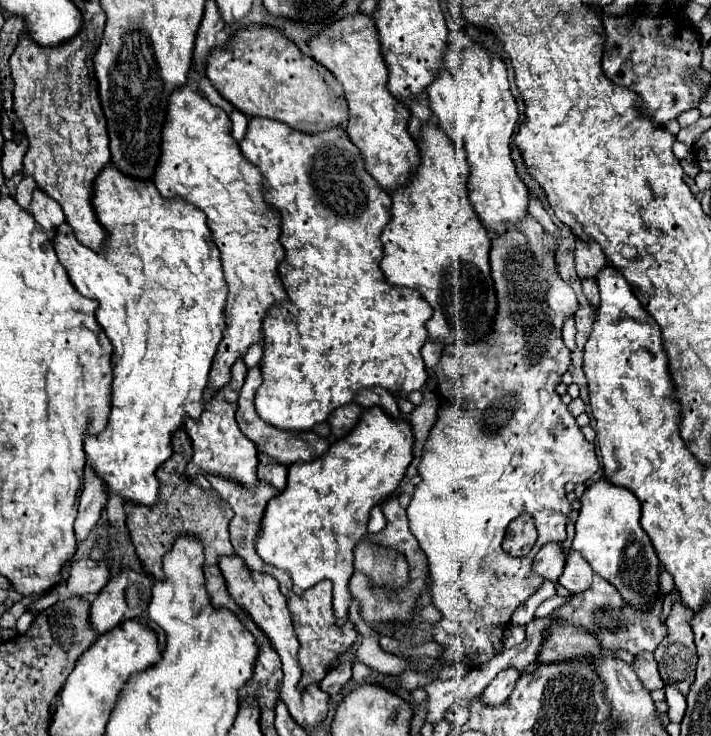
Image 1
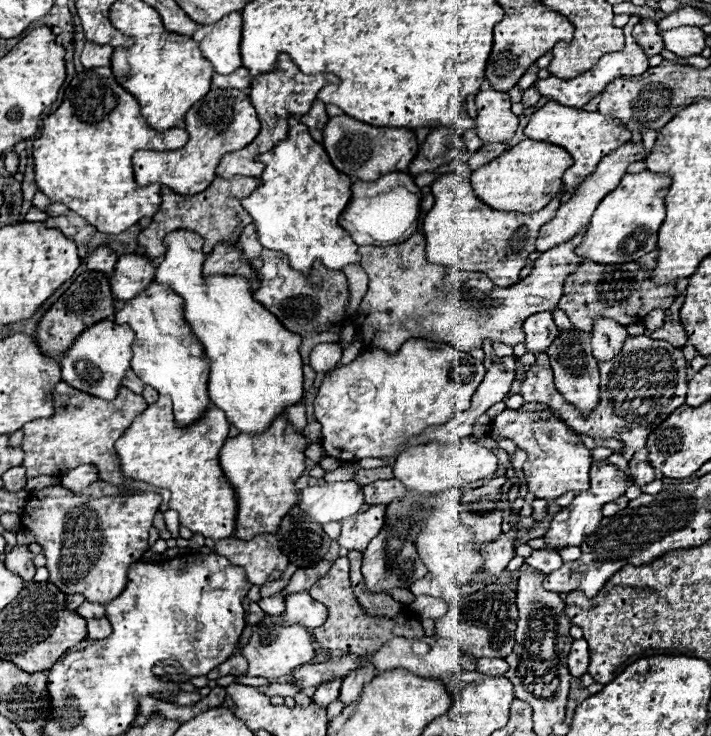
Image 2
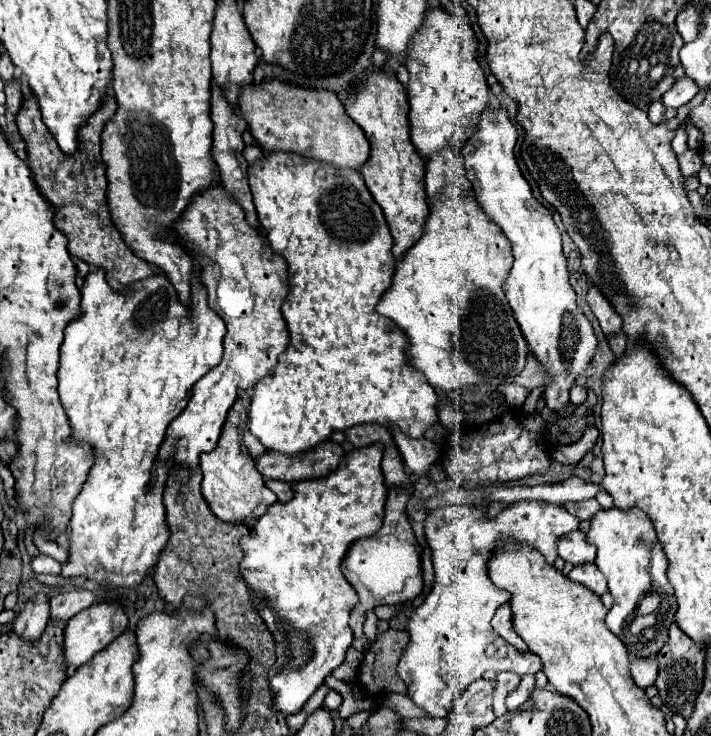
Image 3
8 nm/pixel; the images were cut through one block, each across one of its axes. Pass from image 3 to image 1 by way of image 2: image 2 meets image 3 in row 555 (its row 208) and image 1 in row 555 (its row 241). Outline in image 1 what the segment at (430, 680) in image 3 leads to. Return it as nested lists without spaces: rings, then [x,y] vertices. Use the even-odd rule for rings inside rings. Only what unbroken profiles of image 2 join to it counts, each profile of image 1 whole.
[[[530,216],[530,220],[526,220],[526,224],[522,224],[522,228],[518,228],[518,232],[510,232],[510,236],[500,236],[492,240],[492,252],[490,252],[490,266],[492,266],[492,276],[494,276],[494,286],[498,290],[498,320],[494,320],[494,328],[498,328],[498,332],[494,332],[494,340],[486,340],[486,344],[454,344],[450,348],[444,348],[442,358],[438,362],[438,366],[434,368],[436,376],[438,376],[438,394],[450,394],[450,398],[444,396],[444,400],[456,400],[450,406],[442,406],[438,410],[438,422],[434,424],[434,428],[430,430],[430,440],[422,452],[422,464],[420,464],[420,476],[422,482],[416,486],[412,502],[408,506],[408,520],[410,520],[410,530],[416,536],[416,540],[420,542],[420,548],[424,550],[426,558],[428,558],[428,570],[430,570],[430,598],[432,604],[440,610],[442,618],[434,624],[432,634],[434,634],[434,642],[438,642],[444,648],[444,654],[438,656],[438,662],[432,664],[428,670],[424,670],[426,676],[436,678],[438,670],[442,666],[450,666],[450,664],[464,664],[470,668],[476,668],[480,664],[486,664],[488,660],[492,660],[502,648],[502,634],[506,630],[506,626],[512,620],[512,614],[518,610],[518,606],[522,602],[526,602],[544,582],[542,576],[538,576],[532,568],[534,556],[538,554],[538,550],[552,542],[552,540],[566,540],[566,524],[568,524],[568,516],[572,512],[572,506],[566,498],[566,482],[586,482],[590,480],[598,466],[596,460],[596,452],[594,452],[594,444],[590,444],[580,428],[574,422],[574,416],[568,412],[566,404],[562,404],[560,396],[556,394],[556,386],[560,384],[560,376],[566,372],[566,368],[570,366],[570,350],[566,348],[566,344],[562,342],[562,322],[566,320],[566,316],[574,314],[578,310],[578,300],[576,294],[572,290],[572,286],[568,286],[560,274],[556,272],[556,262],[554,262],[554,250],[558,248],[556,240],[544,232],[544,228]],[[522,514],[530,514],[536,522],[538,528],[538,540],[534,544],[534,550],[528,556],[522,558],[514,558],[510,554],[504,552],[502,548],[502,540],[506,536],[506,530],[510,526],[512,520],[516,520]]]

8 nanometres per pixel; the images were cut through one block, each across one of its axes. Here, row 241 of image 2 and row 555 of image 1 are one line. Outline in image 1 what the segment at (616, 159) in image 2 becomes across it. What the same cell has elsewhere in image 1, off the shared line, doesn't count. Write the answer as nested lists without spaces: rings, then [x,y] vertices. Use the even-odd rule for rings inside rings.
[[[550,542],[546,544],[538,556],[534,558],[534,570],[544,576],[546,580],[552,580],[552,582],[558,582],[558,576],[562,574],[564,570],[564,564],[566,564],[566,550],[556,544],[556,542]]]

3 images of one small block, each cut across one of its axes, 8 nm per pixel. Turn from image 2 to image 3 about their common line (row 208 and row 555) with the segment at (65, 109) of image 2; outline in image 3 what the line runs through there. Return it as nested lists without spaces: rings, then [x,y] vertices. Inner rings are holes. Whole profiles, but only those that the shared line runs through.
[[[196,266],[196,270],[192,272],[192,298],[190,304],[184,306],[178,296],[174,286],[170,284],[170,280],[166,278],[166,274],[158,272],[146,280],[140,280],[138,284],[130,284],[124,292],[116,292],[108,286],[106,282],[106,272],[104,270],[92,270],[88,272],[88,276],[84,278],[82,284],[82,318],[74,320],[68,328],[66,328],[66,338],[60,346],[60,370],[58,370],[58,392],[60,392],[60,400],[66,408],[66,414],[70,418],[70,426],[72,426],[72,434],[74,434],[74,442],[80,444],[92,444],[94,446],[94,464],[88,472],[88,478],[80,490],[80,494],[74,500],[72,506],[72,520],[70,520],[70,558],[66,564],[62,564],[62,576],[70,578],[70,576],[86,576],[90,580],[96,582],[108,582],[114,586],[138,586],[142,582],[142,578],[148,574],[150,568],[156,566],[158,556],[162,552],[162,548],[168,542],[170,530],[166,526],[166,508],[162,504],[162,492],[164,492],[164,484],[168,478],[168,470],[166,464],[156,466],[158,460],[158,450],[162,446],[162,442],[166,440],[166,428],[168,424],[186,408],[190,396],[192,396],[192,386],[196,384],[198,378],[202,378],[206,372],[210,372],[214,366],[220,364],[222,360],[222,338],[226,334],[226,324],[220,318],[220,314],[216,310],[212,310],[208,306],[208,292],[206,286],[200,280],[200,268]],[[156,474],[158,484],[154,484],[154,492],[146,492],[146,484],[150,484],[152,476]]]

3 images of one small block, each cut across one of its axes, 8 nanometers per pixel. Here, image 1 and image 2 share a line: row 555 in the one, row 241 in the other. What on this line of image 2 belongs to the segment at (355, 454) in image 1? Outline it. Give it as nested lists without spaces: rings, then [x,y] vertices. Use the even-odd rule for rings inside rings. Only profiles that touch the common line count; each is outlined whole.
[[[290,118],[286,140],[278,142],[270,152],[258,154],[258,162],[266,164],[260,176],[262,186],[250,198],[242,198],[244,210],[254,218],[258,242],[268,250],[286,254],[290,266],[304,276],[312,272],[316,260],[328,270],[360,264],[358,246],[338,224],[342,210],[350,202],[352,182],[332,166],[322,144],[310,136],[308,126],[300,124],[298,118]]]

